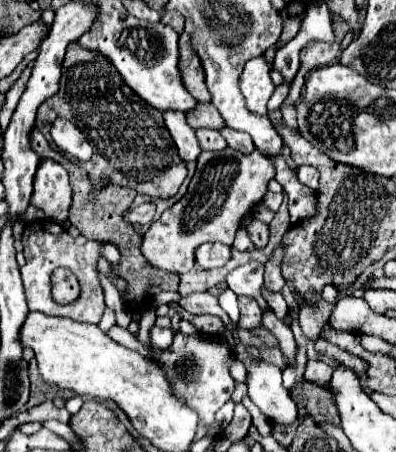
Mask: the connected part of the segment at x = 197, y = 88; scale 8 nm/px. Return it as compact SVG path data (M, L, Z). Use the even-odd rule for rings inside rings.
M186 33L180 35L180 73L182 73L182 83L186 85L186 91L196 99L196 101L210 101L210 93L204 83L204 69L198 59L198 55L190 47L190 37Z

